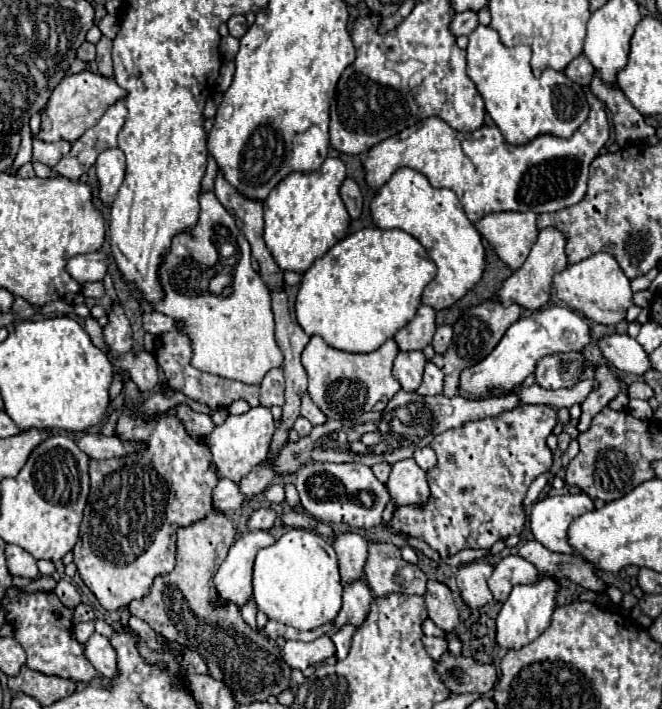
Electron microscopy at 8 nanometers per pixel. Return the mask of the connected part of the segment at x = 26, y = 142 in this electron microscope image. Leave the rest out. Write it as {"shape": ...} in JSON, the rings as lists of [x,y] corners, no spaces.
{"shape":[[[29,126],[23,128],[23,140],[21,140],[21,150],[19,150],[19,156],[15,158],[15,168],[23,166],[25,162],[31,162],[31,132],[29,132]]]}

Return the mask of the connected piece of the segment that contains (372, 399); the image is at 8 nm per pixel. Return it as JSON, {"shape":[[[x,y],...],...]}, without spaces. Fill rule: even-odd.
{"shape":[[[313,336],[301,354],[309,376],[307,392],[329,420],[357,420],[361,412],[371,412],[377,402],[387,404],[401,390],[399,380],[391,372],[397,352],[399,348],[393,338],[369,354],[351,354],[331,348],[321,336]]]}

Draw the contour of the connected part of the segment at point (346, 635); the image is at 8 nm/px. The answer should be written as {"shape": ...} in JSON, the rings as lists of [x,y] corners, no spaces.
{"shape":[[[345,624],[341,630],[335,630],[335,632],[331,634],[331,640],[333,640],[333,644],[337,646],[337,658],[339,658],[339,660],[347,656],[349,644],[351,644],[351,638],[353,638],[355,630],[357,630],[357,628],[355,628],[353,624]]]}

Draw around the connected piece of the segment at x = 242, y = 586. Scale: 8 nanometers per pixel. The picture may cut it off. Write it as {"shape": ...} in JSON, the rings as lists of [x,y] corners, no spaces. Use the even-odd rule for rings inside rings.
{"shape":[[[247,532],[241,538],[235,540],[231,546],[225,562],[219,566],[219,572],[215,576],[215,588],[219,594],[217,604],[221,602],[235,602],[237,606],[243,606],[251,594],[251,574],[253,574],[253,562],[261,548],[271,546],[275,542],[273,534],[267,532]]]}

